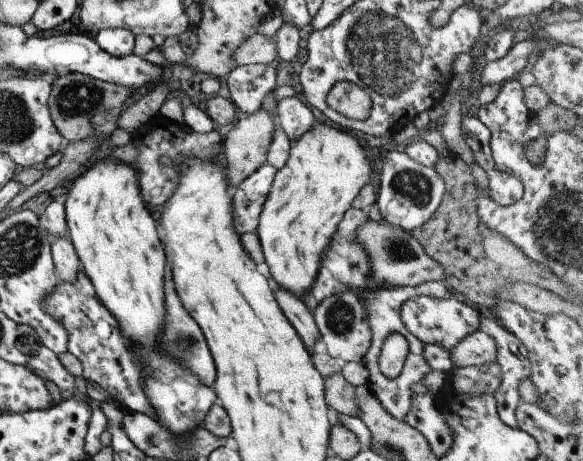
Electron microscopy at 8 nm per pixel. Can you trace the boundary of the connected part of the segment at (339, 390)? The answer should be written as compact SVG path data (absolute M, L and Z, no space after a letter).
M334 373L325 379L325 400L336 412L358 416L355 387L342 375Z

